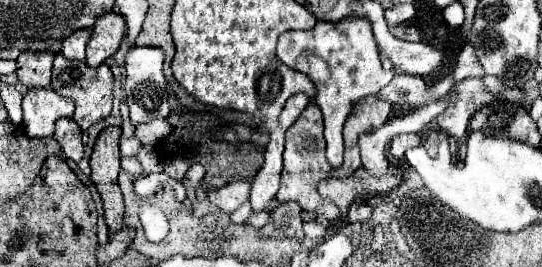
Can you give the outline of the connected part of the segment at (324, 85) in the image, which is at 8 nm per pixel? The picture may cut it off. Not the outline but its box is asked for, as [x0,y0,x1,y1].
[277,18,393,168]

